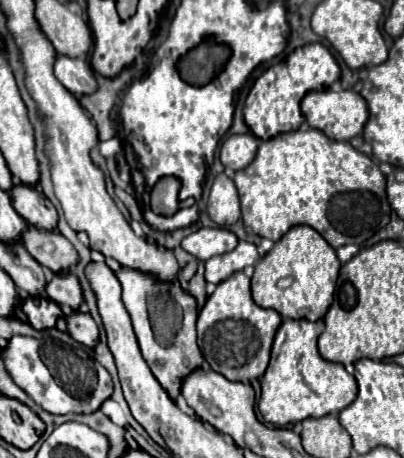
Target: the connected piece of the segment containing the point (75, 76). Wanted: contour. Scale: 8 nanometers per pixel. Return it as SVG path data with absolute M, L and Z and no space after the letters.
M58 56L56 64L54 64L54 74L60 80L60 84L66 90L70 90L72 94L76 94L78 98L82 98L86 94L94 94L98 90L96 72L92 74L90 64L82 58Z

